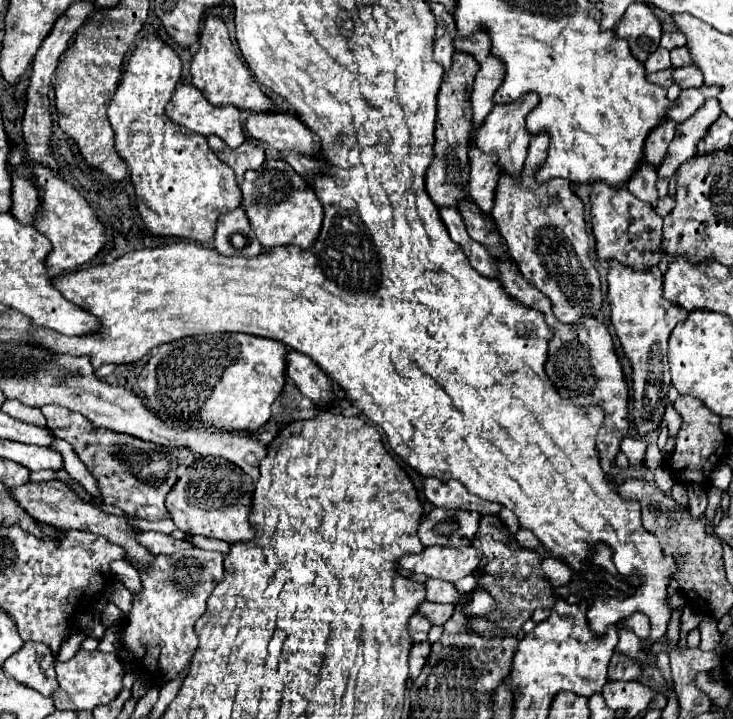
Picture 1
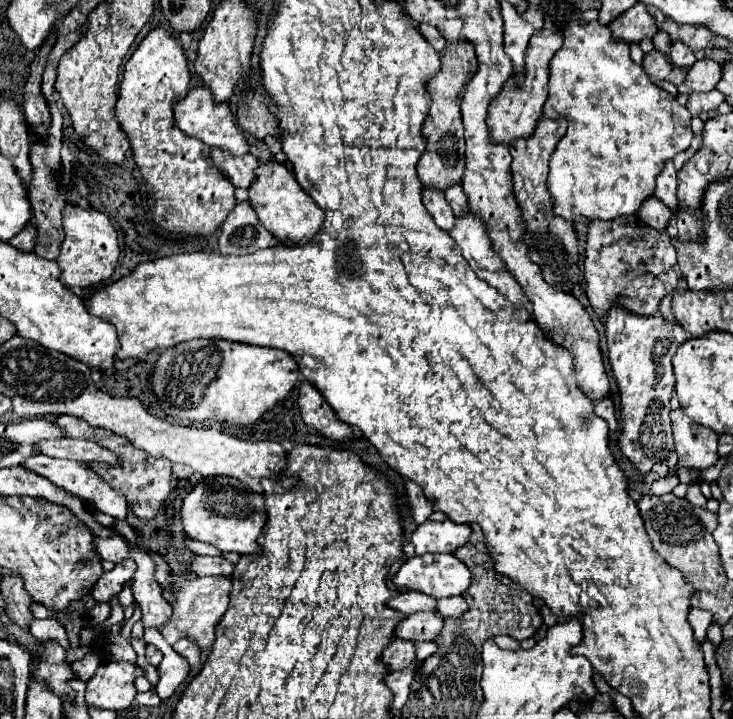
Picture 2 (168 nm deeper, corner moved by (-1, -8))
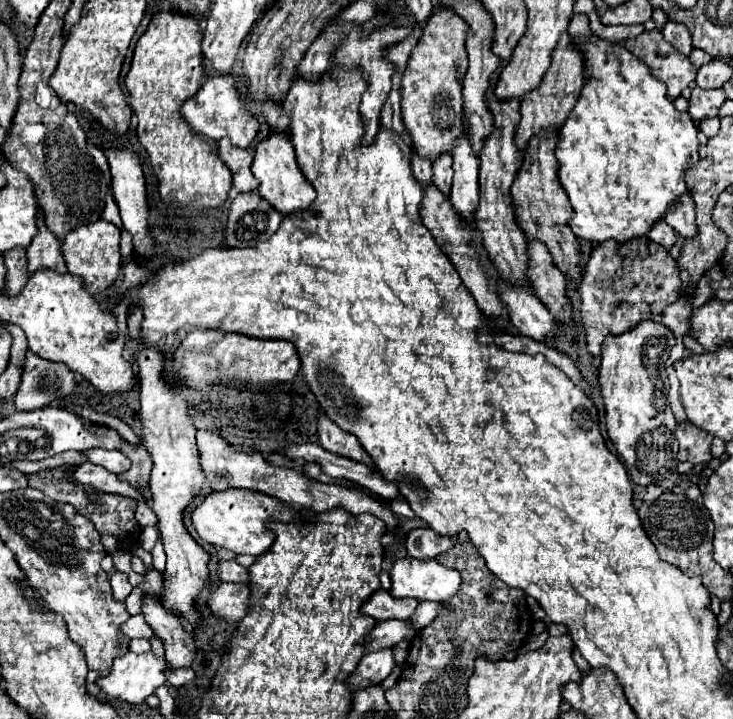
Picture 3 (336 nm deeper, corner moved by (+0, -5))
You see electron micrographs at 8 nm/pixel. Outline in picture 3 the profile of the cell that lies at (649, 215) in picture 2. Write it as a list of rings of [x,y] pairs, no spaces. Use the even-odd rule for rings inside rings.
[[[659,221],[657,225],[653,225],[653,229],[649,231],[649,237],[663,245],[665,249],[671,249],[671,245],[677,241],[677,235],[675,235],[675,229],[671,225],[667,225],[665,221]]]

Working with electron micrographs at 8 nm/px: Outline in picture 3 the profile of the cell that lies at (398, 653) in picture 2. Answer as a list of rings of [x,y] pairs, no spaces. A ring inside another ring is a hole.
[[[381,649],[375,653],[365,653],[359,661],[355,673],[349,675],[351,691],[365,689],[369,685],[381,683],[395,667],[395,655],[393,649]]]

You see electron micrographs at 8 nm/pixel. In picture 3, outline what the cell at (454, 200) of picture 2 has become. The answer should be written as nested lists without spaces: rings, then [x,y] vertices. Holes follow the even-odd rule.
[[[449,153],[441,155],[435,163],[433,163],[433,185],[445,193],[445,197],[449,197],[449,189],[451,189],[451,181],[453,181],[453,159]]]

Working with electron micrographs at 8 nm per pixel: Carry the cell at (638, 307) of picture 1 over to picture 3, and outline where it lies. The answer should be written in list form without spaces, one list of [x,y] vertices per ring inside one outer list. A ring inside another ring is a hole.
[[[641,321],[641,325],[621,335],[609,335],[603,341],[599,383],[605,401],[605,423],[609,439],[623,457],[631,479],[637,485],[657,483],[669,491],[679,477],[677,443],[673,443],[675,417],[669,409],[669,381],[665,363],[675,345],[675,335],[663,323]],[[657,391],[657,403],[653,401]],[[647,437],[647,439],[645,439]]]

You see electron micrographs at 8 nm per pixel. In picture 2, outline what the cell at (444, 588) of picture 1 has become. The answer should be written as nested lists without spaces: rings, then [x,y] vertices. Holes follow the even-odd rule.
[[[404,592],[388,600],[388,608],[398,610],[402,614],[414,614],[414,612],[434,612],[434,602],[430,596],[422,596],[420,592]]]

